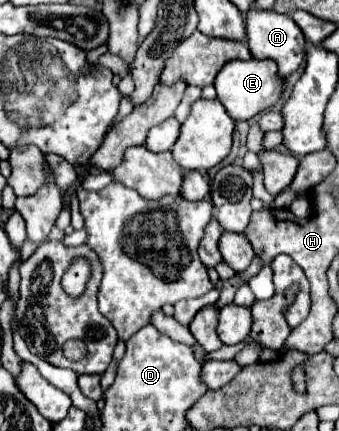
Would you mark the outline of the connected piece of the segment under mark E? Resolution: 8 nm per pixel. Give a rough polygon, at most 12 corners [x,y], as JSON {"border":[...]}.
{"border":[[271,59],[229,61],[215,77],[233,121],[249,121],[283,95]]}

